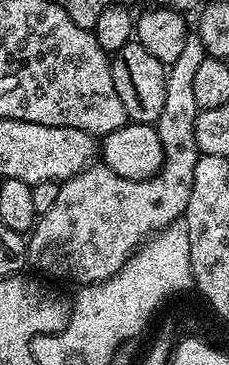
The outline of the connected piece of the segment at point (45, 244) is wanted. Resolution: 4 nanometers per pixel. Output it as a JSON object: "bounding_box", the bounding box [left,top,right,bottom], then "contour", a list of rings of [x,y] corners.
{"bounding_box":[27,35,207,287],"contour":[[[190,35],[179,59],[175,59],[175,63],[168,66],[165,75],[163,112],[155,122],[165,155],[165,162],[162,163],[160,171],[151,179],[121,181],[117,189],[117,205],[113,205],[115,181],[103,163],[94,163],[81,173],[75,174],[74,177],[68,177],[60,182],[59,195],[54,205],[46,213],[38,216],[36,225],[28,234],[27,261],[30,266],[34,265],[39,272],[50,273],[61,281],[74,281],[74,286],[77,287],[94,285],[115,276],[127,263],[130,255],[141,248],[154,233],[160,233],[171,223],[184,218],[187,199],[191,199],[191,182],[195,179],[195,163],[201,157],[195,137],[195,123],[199,110],[195,103],[194,80],[205,56],[207,54],[203,43],[195,35]]]}

